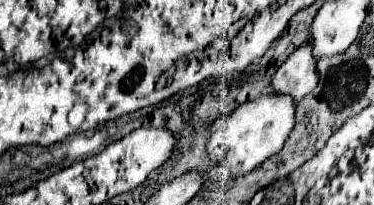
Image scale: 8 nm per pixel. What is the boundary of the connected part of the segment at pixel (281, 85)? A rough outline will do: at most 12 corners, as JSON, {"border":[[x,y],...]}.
{"border":[[312,42],[296,48],[270,90],[300,102],[318,84]]}

